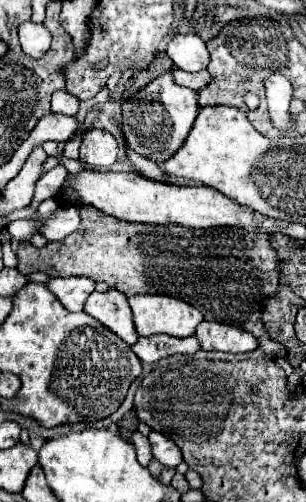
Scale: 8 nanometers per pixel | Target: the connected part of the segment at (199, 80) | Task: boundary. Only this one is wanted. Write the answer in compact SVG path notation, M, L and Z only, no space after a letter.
M179 68L173 70L173 76L175 76L175 82L179 86L185 86L185 88L191 88L195 92L199 92L201 88L205 88L209 82L211 82L211 76L207 70L201 70L197 74L191 74L191 72L183 72Z

